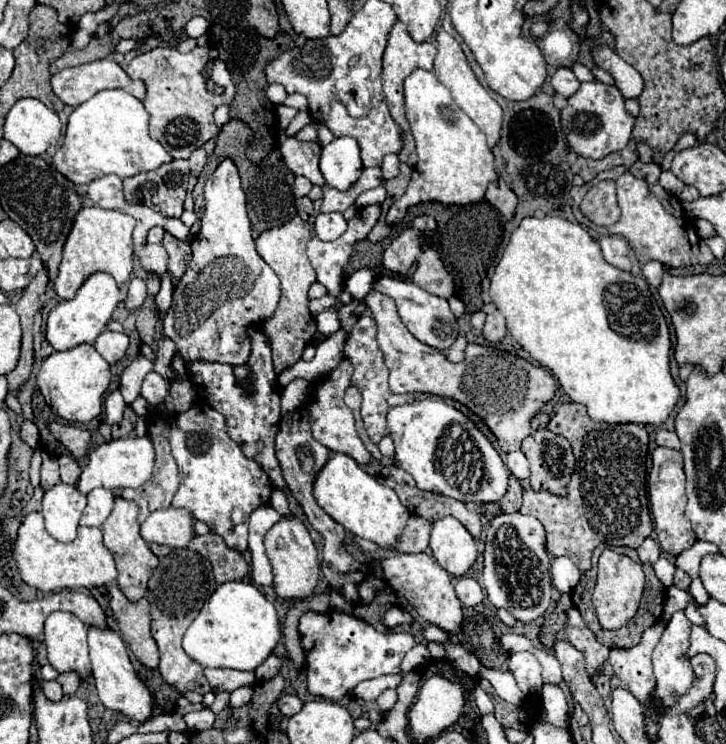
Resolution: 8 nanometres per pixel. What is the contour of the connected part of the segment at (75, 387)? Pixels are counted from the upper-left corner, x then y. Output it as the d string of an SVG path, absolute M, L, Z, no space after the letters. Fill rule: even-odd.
M77 345L77 349L51 353L47 359L41 361L41 369L37 375L37 387L53 413L63 417L65 421L79 423L87 423L103 411L103 397L109 389L109 381L109 365L95 351L93 345Z

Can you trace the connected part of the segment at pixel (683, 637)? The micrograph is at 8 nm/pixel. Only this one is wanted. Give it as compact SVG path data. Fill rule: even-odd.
M677 611L669 619L669 623L667 623L667 627L665 627L655 651L653 651L653 671L657 677L657 689L655 689L653 697L659 705L671 705L673 693L687 693L693 683L693 669L689 665L689 659L681 659L681 655L689 647L689 629L691 629L691 621L685 617L683 611Z

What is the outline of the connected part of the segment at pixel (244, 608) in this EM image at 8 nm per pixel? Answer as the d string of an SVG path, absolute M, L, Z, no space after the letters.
M231 581L217 587L183 637L185 653L201 667L255 671L281 639L279 617L271 601L251 583Z

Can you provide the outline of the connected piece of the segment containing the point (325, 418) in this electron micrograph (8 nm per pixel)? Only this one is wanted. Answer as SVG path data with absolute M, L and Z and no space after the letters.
M343 359L339 363L339 367L335 371L331 371L317 387L315 387L315 399L309 405L309 413L311 413L311 421L313 421L313 437L323 443L325 447L329 447L335 453L345 453L349 457L353 457L359 465L367 465L371 461L371 453L367 451L367 447L363 445L363 441L359 439L357 431L355 431L355 417L353 411L343 403L343 395L347 391L347 387L351 385L351 377L353 377L353 365L349 359Z

